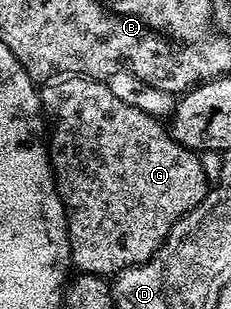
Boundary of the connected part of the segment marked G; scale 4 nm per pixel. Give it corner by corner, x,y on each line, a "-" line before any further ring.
82,75
48,81
39,89
43,112
49,118
49,152
55,185
67,210
71,265
80,273
118,275
124,269
144,265
158,254
176,221
194,214
208,200
207,173
199,162
198,152
184,147
171,136
166,124
130,105
135,103
124,97
118,97
99,79

